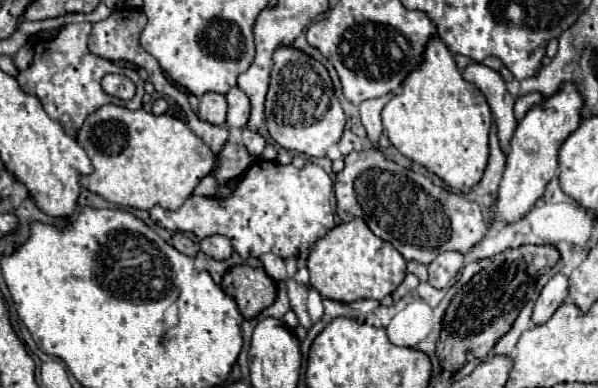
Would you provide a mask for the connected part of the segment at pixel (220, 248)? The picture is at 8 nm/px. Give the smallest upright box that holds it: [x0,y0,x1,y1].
[198,237,232,259]

